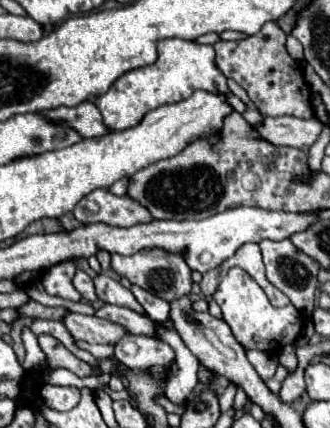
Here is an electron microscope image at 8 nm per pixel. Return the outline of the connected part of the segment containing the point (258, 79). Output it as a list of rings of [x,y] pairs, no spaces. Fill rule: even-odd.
[[[270,21],[260,29],[260,33],[250,35],[244,41],[218,41],[216,65],[228,79],[234,79],[254,101],[264,117],[294,115],[294,117],[312,117],[312,91],[306,85],[298,63],[286,51],[286,33]]]

